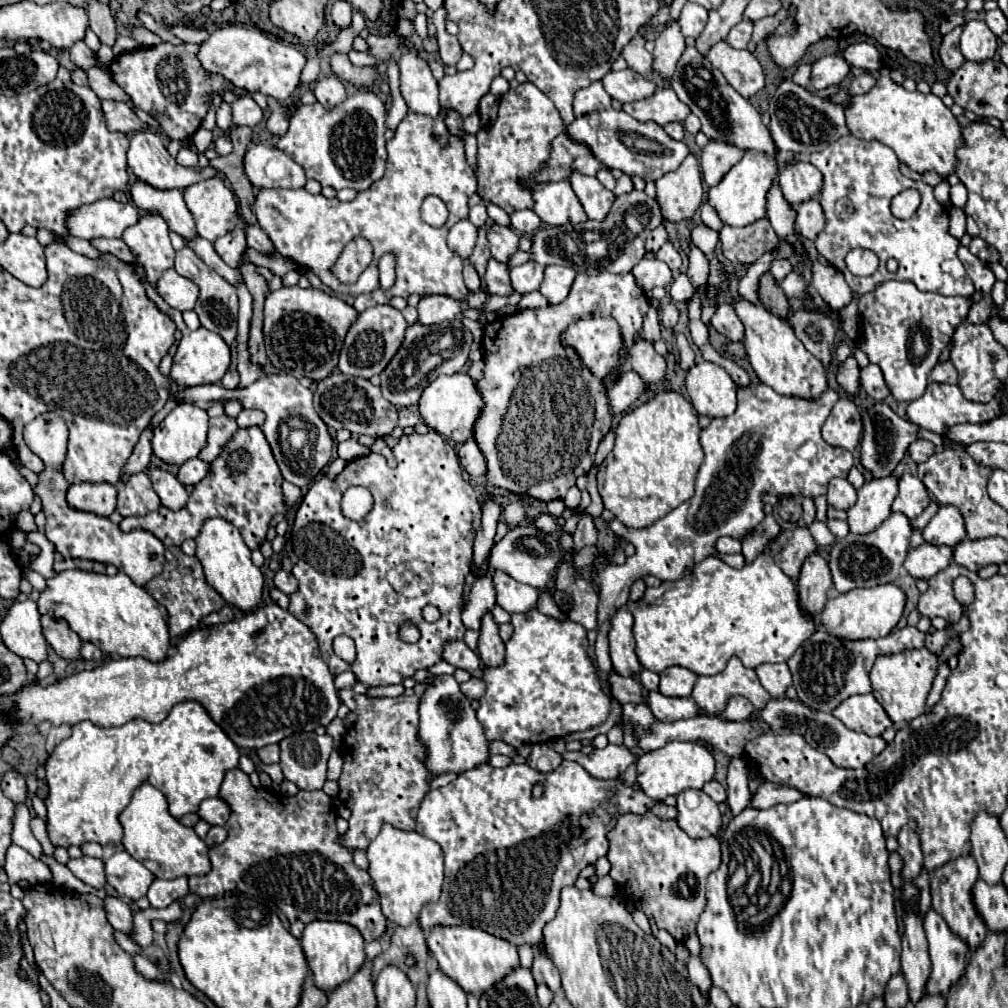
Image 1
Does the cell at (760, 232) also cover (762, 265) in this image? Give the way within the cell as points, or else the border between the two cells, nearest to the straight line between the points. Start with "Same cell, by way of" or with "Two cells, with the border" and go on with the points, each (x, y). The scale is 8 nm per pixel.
Two cells, with the border (747, 267), (750, 266), (752, 263), (755, 263), (758, 259), (760, 259), (760, 257), (763, 257), (765, 254), (778, 250)

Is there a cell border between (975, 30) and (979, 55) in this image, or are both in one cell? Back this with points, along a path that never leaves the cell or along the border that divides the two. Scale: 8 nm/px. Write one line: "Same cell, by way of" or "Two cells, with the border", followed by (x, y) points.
Same cell, by way of (976, 53)

